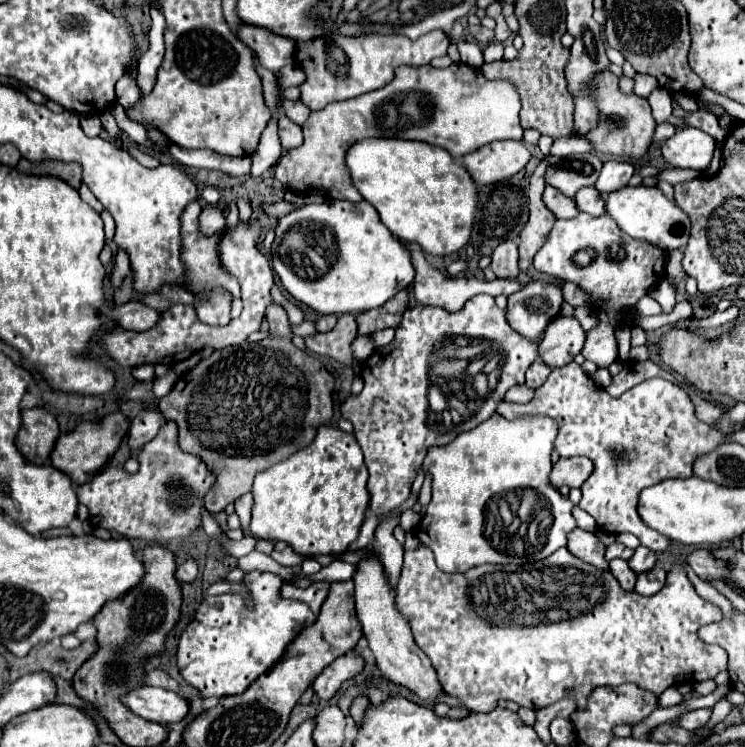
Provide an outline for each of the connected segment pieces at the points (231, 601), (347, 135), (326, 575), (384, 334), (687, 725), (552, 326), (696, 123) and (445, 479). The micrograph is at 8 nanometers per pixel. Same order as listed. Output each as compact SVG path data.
M251 571L243 577L243 583L253 597L251 609L245 605L245 599L235 593L207 597L181 633L177 645L179 673L203 699L243 693L281 659L285 647L293 643L297 633L315 621L315 615L305 603L281 597L283 580L278 575Z
M453 63L445 69L435 69L431 65L403 65L397 69L395 79L389 85L355 99L329 103L321 111L313 111L303 123L303 145L287 151L277 161L275 177L297 193L319 189L329 199L347 199L357 203L363 201L363 197L353 187L349 167L345 165L345 153L357 141L367 137L417 139L443 147L457 159L491 141L523 139L519 109L519 93L511 81L489 81L479 69L465 63Z
M335 559L327 567L323 567L318 573L310 575L310 579L315 581L345 581L353 577L356 566L342 560Z
M383 329L383 331L373 333L373 335L371 335L371 341L373 341L373 345L375 345L377 349L381 349L381 347L389 345L389 343L393 341L393 337L395 337L395 331L393 331L393 329Z
M695 709L695 711L689 711L683 717L679 717L675 723L681 725L683 729L695 731L697 727L705 725L709 721L709 717L711 717L711 709Z
M557 315L545 329L543 341L539 343L539 357L553 369L573 361L583 349L585 331L575 317Z
M702 109L690 113L685 117L685 127L699 128L711 135L717 143L722 143L728 131L721 128L715 115Z
M495 413L489 421L481 423L469 433L461 433L455 441L443 447L429 449L423 469L433 475L433 497L425 509L421 523L415 529L419 541L433 549L437 567L445 573L463 573L465 569L481 563L512 563L515 558L491 547L485 538L485 507L487 501L499 493L516 489L537 489L547 499L553 514L547 542L534 559L549 557L553 551L567 543L567 533L577 527L571 511L573 503L563 497L549 481L551 451L557 437L557 423L543 415L523 415L519 419L505 419Z

